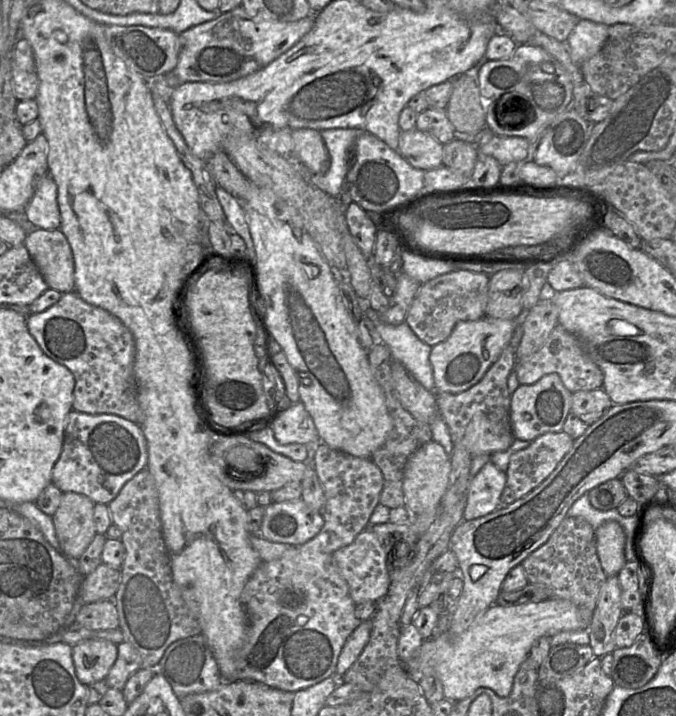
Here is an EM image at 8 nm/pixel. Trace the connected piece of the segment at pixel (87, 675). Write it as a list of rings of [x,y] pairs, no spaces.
[[[89,638],[72,646],[72,657],[78,680],[88,686],[106,679],[118,654],[117,644],[100,638]]]

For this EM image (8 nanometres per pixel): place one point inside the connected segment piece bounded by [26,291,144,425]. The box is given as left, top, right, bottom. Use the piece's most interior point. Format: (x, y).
(97, 348)

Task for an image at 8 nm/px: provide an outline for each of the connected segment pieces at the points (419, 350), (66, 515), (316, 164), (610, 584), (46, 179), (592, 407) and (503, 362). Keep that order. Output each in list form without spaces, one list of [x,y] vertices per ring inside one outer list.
[[[371,307],[364,312],[365,325],[375,344],[384,342],[391,352],[392,361],[401,363],[427,390],[434,391],[433,369],[429,360],[432,346],[420,340],[407,323],[389,325],[380,320],[380,314]]]
[[[66,492],[52,516],[58,541],[64,555],[69,558],[79,559],[97,533],[94,505],[83,494]]]
[[[301,128],[292,132],[293,151],[302,168],[312,174],[323,174],[330,167],[330,157],[321,132]]]
[[[609,576],[602,584],[588,627],[589,645],[597,657],[612,653],[616,648],[612,633],[623,615],[621,590],[617,576]]]
[[[49,173],[38,180],[35,192],[25,208],[25,215],[36,228],[60,228],[57,184]]]
[[[602,388],[577,391],[572,393],[570,412],[590,426],[598,421],[612,405],[610,397]]]
[[[507,345],[482,379],[466,391],[436,393],[439,413],[445,420],[453,442],[466,447],[471,457],[508,450],[515,440],[510,422],[511,393],[507,381],[516,366],[514,348]]]

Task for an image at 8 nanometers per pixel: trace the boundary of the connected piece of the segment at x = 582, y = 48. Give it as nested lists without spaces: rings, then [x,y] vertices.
[[[580,19],[569,35],[566,45],[578,68],[604,46],[609,27],[606,24]]]

